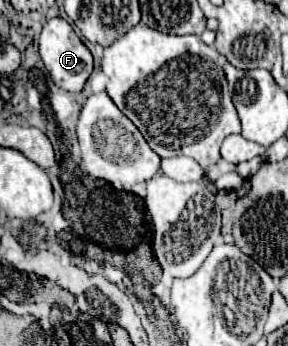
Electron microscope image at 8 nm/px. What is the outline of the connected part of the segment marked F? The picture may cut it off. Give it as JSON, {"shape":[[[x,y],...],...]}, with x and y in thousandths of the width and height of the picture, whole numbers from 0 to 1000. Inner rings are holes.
{"shape":[[[181,52],[160,64],[146,104],[139,104],[139,162],[188,243],[236,266],[278,266],[326,191],[313,145],[292,133],[292,121],[271,110],[257,81],[222,52]]]}

